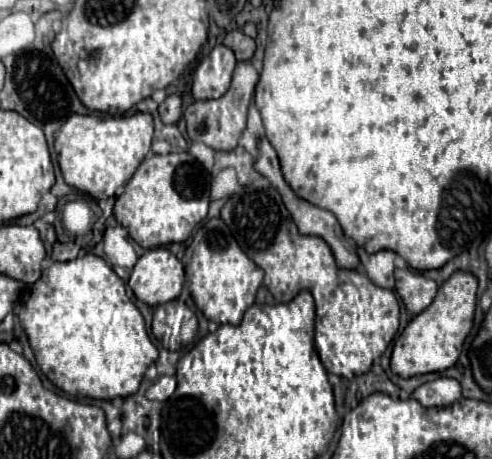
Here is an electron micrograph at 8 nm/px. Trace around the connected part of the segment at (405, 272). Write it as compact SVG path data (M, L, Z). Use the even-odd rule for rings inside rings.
M397 269L395 279L397 279L395 291L399 295L399 287L401 287L401 299L407 311L411 311L413 315L419 315L435 299L437 283L433 279L427 279L413 269Z

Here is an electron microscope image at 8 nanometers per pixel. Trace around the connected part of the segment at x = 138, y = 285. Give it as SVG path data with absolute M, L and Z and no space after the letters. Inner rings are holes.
M163 246L145 251L135 263L129 287L135 297L151 307L179 297L185 281L184 266Z

